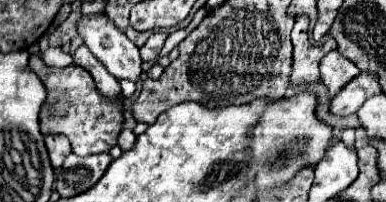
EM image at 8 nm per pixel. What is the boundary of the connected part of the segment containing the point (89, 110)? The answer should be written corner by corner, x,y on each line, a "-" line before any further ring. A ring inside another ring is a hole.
32,54
28,66
36,76
40,76
42,84
46,86
46,100
40,108
40,132
44,136
64,134
72,144
72,152
78,156
108,152
112,146
116,146
118,134
122,130
122,100
104,100
94,88
92,76
76,64
52,68
46,66
40,56

